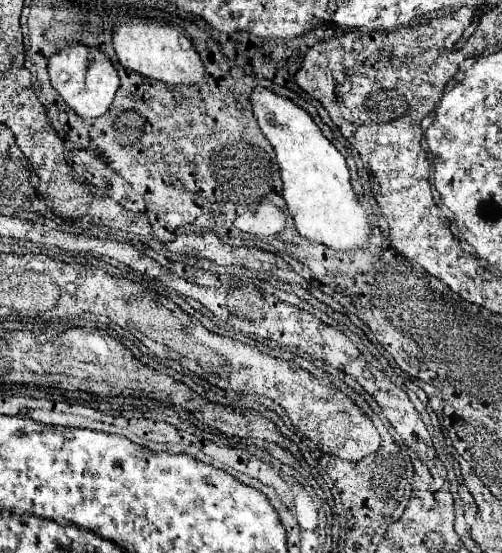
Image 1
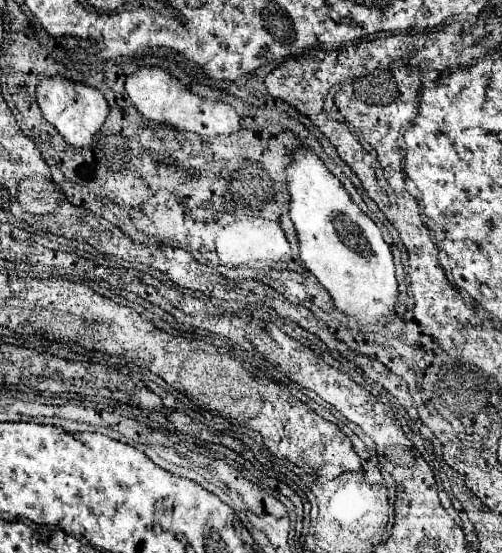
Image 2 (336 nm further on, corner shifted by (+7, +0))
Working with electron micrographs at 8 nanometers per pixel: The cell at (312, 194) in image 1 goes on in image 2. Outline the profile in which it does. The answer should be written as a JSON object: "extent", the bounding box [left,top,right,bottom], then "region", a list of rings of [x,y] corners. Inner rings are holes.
{"extent":[287,142,397,324],"region":[[[303,142],[287,166],[287,188],[291,194],[289,216],[299,238],[301,260],[319,284],[331,294],[335,306],[363,324],[385,320],[397,304],[397,280],[393,256],[383,242],[375,222],[359,210],[345,186],[329,172],[323,160]]]}

